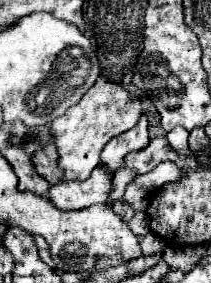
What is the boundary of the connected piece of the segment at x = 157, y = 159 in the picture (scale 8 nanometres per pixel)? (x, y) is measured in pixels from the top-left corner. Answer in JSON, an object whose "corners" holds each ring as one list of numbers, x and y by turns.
{"corners":[[157,137,157,139,151,139,151,143,145,149,125,155,123,167,131,169,131,171,137,171,137,173,149,173,151,169,155,169,165,159,173,161,175,155,169,151,167,139,165,137]]}

